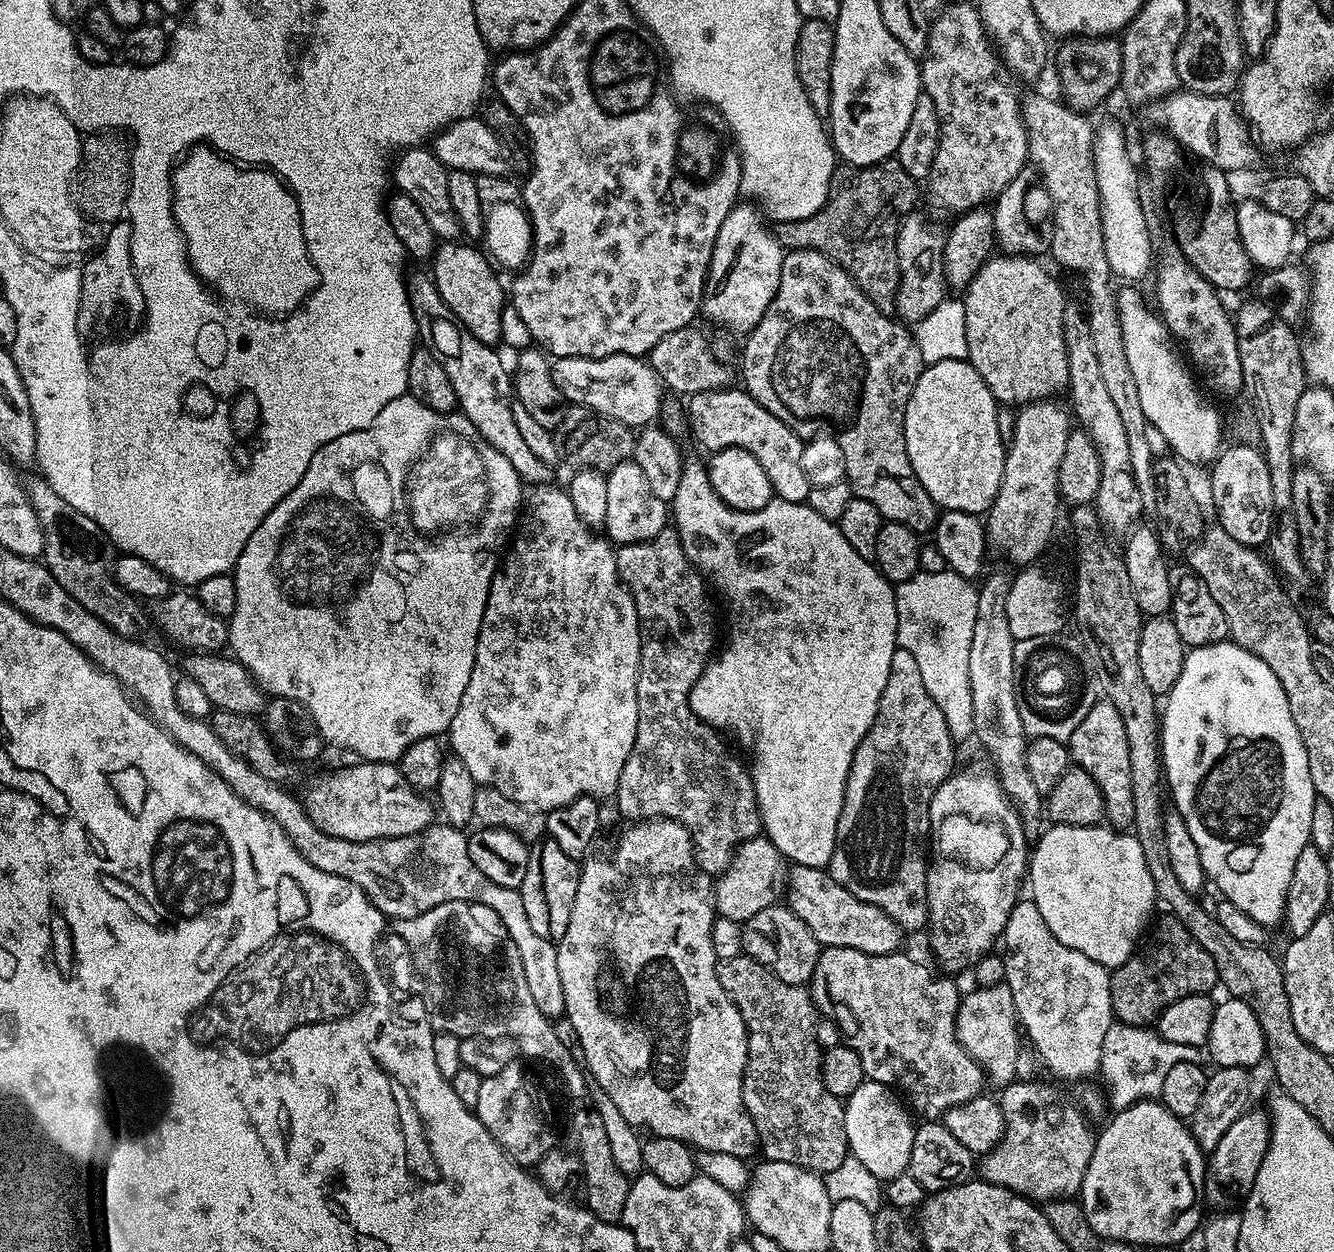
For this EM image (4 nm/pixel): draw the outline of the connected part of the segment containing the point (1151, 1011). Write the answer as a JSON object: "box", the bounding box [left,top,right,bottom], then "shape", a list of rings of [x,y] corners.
{"box":[1110,914,1218,1028],"shape":[[[1164,914],[1164,917],[1160,921],[1158,920],[1155,921],[1156,929],[1154,929],[1155,924],[1151,929],[1152,937],[1150,937],[1150,932],[1147,939],[1132,953],[1132,957],[1122,966],[1111,969],[1110,972],[1112,1015],[1117,1021],[1134,1027],[1143,1028],[1151,1025],[1160,1012],[1166,1010],[1166,1006],[1187,996],[1211,993],[1213,991],[1211,988],[1217,987],[1218,984],[1214,958],[1210,958],[1210,954],[1206,954],[1206,950],[1202,946],[1198,946],[1198,942],[1194,942],[1194,938],[1186,930],[1186,926],[1182,926],[1182,922],[1178,922],[1176,917],[1171,914]]]}

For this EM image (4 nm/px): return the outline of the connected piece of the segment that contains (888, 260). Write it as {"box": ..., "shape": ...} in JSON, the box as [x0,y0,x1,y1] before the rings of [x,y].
{"box":[775,158,918,316],"shape":[[[894,158],[854,168],[837,167],[830,178],[828,200],[810,218],[782,220],[775,225],[778,242],[786,250],[818,250],[830,258],[865,292],[882,310],[892,316],[896,311],[896,296],[900,292],[900,267],[896,235],[900,222],[917,207],[916,188],[918,182],[902,170]]]}

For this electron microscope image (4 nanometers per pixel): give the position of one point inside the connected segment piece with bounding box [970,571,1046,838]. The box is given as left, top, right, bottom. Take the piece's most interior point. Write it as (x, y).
(998, 727)

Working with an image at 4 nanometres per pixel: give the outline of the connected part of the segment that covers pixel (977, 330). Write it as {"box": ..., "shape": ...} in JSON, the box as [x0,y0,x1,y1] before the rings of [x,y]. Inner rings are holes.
{"box":[962,255,1070,406],"shape":[[[993,255],[981,266],[978,274],[974,274],[962,296],[966,310],[967,361],[978,370],[978,374],[982,374],[993,398],[1001,405],[1016,403],[1016,406],[1023,406],[1033,400],[1056,398],[1068,387],[1070,366],[1062,326],[1066,297],[1059,282],[1040,262],[1031,256]]]}

